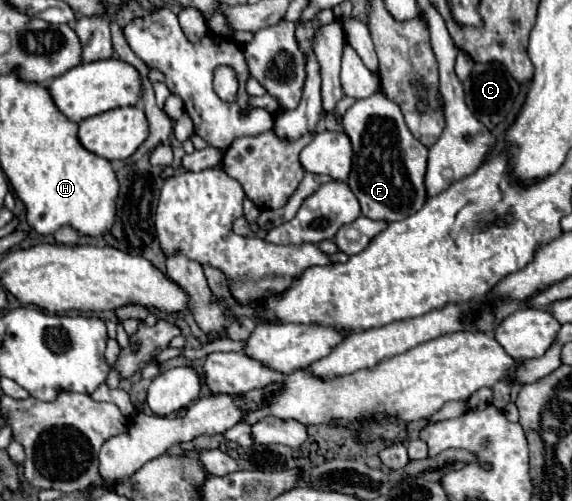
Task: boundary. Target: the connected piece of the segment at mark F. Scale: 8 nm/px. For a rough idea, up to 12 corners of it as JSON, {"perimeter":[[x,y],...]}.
{"perimeter":[[379,88],[343,114],[371,220],[427,202],[427,148]]}

